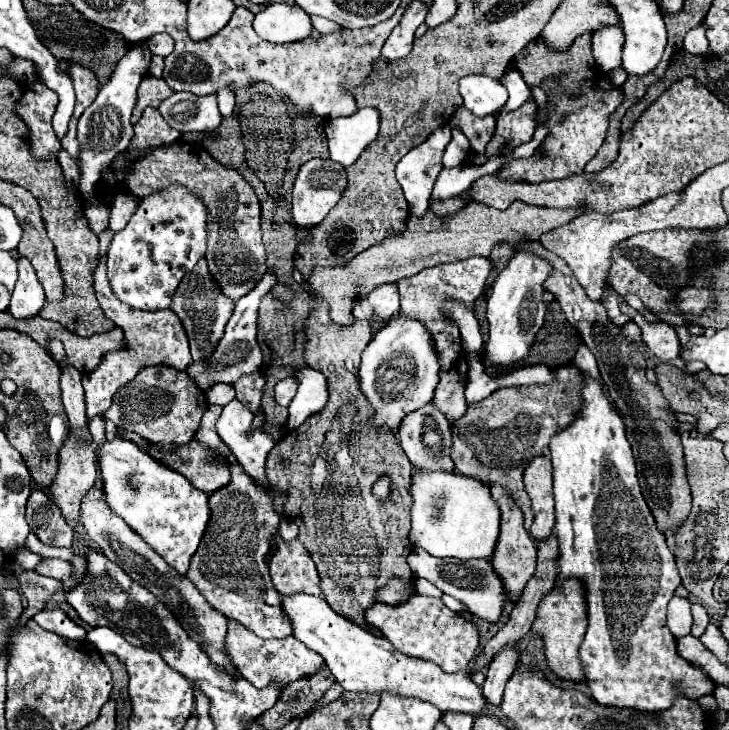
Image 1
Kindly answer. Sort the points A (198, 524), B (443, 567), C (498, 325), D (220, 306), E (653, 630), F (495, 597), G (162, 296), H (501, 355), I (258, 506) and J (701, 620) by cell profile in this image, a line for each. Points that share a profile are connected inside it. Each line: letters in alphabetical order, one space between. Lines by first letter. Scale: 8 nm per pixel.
A
B F
C H
D
E
G
I
J

